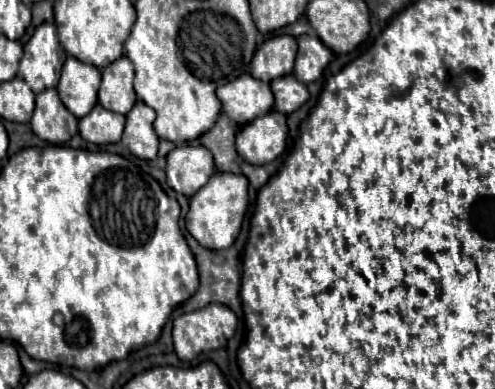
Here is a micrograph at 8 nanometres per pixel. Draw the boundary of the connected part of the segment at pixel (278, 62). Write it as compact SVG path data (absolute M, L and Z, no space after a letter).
M281 34L265 40L253 54L251 74L257 80L271 82L273 78L293 72L293 60L297 56L297 40Z

